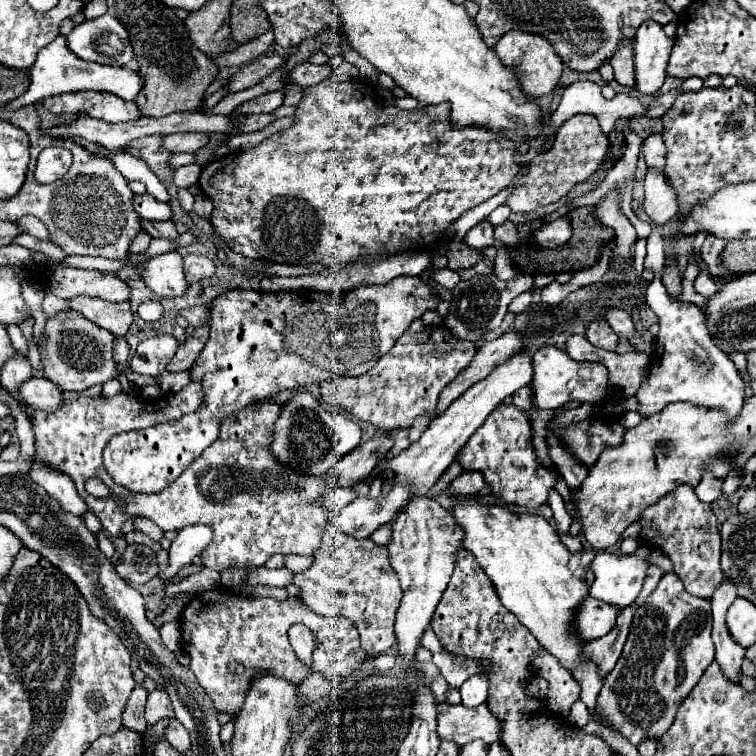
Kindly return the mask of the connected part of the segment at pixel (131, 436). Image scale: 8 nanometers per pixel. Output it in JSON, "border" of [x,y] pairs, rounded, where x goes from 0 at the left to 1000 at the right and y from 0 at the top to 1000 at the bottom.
{"border":[[[524,366],[519,369],[516,374],[508,374],[508,377],[479,377],[479,380],[471,380],[466,385],[455,385],[455,388],[429,388],[429,385],[413,385],[413,382],[397,382],[394,388],[389,385],[376,385],[376,388],[344,388],[344,385],[325,385],[325,382],[310,382],[310,385],[299,385],[294,390],[288,390],[283,398],[280,398],[280,409],[278,409],[278,446],[267,462],[267,467],[262,470],[259,480],[251,485],[251,501],[265,507],[267,509],[267,517],[270,517],[270,533],[265,536],[262,544],[251,546],[251,549],[243,549],[241,554],[233,554],[233,557],[220,557],[214,560],[214,567],[204,567],[204,565],[196,565],[196,567],[185,567],[185,570],[172,570],[172,573],[159,573],[159,575],[151,575],[143,589],[138,591],[138,618],[143,623],[143,628],[151,634],[151,639],[172,647],[175,652],[209,652],[214,647],[220,647],[225,639],[230,639],[241,623],[267,602],[267,597],[283,586],[288,581],[288,573],[291,573],[291,560],[294,554],[304,552],[304,549],[312,549],[315,544],[320,544],[323,538],[328,538],[331,533],[341,530],[341,528],[349,528],[349,525],[362,525],[368,517],[378,517],[378,515],[394,515],[394,512],[405,512],[410,507],[426,507],[431,501],[439,501],[439,499],[455,499],[455,496],[479,496],[484,493],[489,485],[497,483],[497,478],[513,467],[524,448],[542,433],[542,427],[548,422],[553,422],[561,411],[566,409],[577,409],[577,401],[579,401],[579,390],[563,377],[558,374],[556,366]]]}

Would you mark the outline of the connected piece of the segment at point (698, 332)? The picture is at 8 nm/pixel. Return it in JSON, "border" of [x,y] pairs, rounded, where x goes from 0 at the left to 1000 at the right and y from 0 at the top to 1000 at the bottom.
{"border":[[[865,369],[857,377],[854,401],[873,422],[873,440],[868,446],[857,496],[841,520],[847,533],[844,546],[860,552],[889,530],[910,530],[915,536],[934,536],[934,541],[955,541],[963,554],[974,554],[987,528],[987,507],[968,475],[942,454],[931,414],[918,401],[889,396],[873,369]]]}

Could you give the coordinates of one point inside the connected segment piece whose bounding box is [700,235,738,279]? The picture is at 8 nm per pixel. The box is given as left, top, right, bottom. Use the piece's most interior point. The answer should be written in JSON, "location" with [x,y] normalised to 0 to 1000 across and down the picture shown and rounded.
{"location":[942,325]}

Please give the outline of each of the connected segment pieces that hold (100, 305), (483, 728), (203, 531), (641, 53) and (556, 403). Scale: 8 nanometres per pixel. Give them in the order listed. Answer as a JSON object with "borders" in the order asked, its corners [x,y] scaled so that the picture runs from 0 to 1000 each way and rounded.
{"borders":[[[[103,390],[98,396],[90,396],[90,403],[93,409],[101,409],[114,422],[151,440],[153,446],[167,443],[167,438],[175,430],[175,409],[172,409],[169,396],[167,398],[140,398],[132,393]]],[[[579,930],[579,975],[582,978],[595,978],[606,985],[614,985],[624,978],[640,978],[643,983],[659,983],[661,964],[664,964],[664,956],[656,951],[656,946],[646,938],[643,930],[632,935],[614,935],[611,930],[608,933]]],[[[254,694],[235,702],[235,710],[228,716],[222,734],[225,734],[225,750],[220,755],[212,755],[212,766],[228,766],[235,761],[238,750],[246,745],[254,745],[259,734],[265,734],[283,708],[283,700],[278,694]]],[[[854,28],[839,49],[839,97],[841,118],[852,126],[868,123],[881,104],[881,83],[892,52],[886,52],[873,30]]],[[[722,456],[706,467],[704,483],[706,483],[704,512],[709,515],[706,530],[712,541],[738,541],[754,530],[788,533],[799,528],[804,520],[804,491],[802,485],[796,485],[796,480],[765,480],[754,475],[746,464]]]]}

